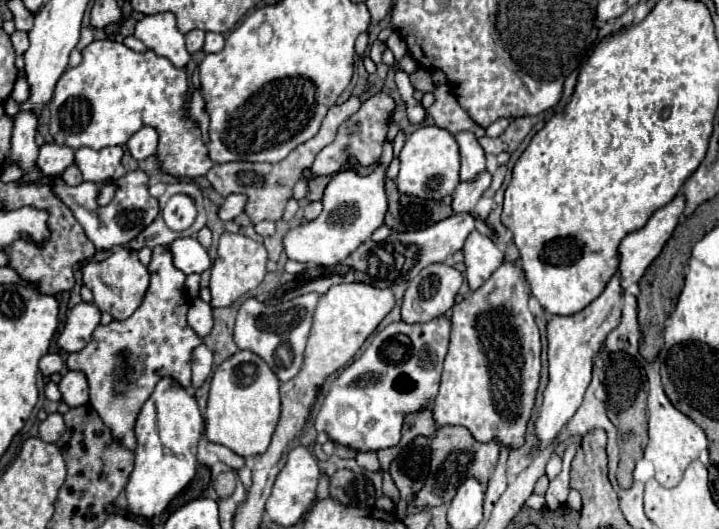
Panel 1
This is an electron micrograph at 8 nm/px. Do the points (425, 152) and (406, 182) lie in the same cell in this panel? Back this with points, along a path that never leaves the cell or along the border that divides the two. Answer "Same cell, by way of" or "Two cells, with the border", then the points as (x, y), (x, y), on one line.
Same cell, by way of (405, 181)

